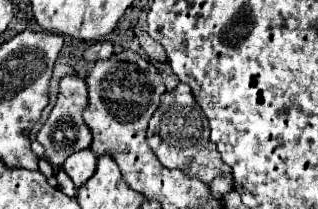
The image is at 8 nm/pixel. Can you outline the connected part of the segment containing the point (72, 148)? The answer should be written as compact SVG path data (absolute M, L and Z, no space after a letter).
M66 76L60 80L60 94L58 100L46 120L46 124L42 126L42 130L38 132L36 140L46 148L44 158L54 166L54 168L62 168L64 160L78 150L90 148L92 142L92 132L88 130L88 126L82 120L82 110L86 108L88 100L88 90L86 90L86 82L80 76Z

